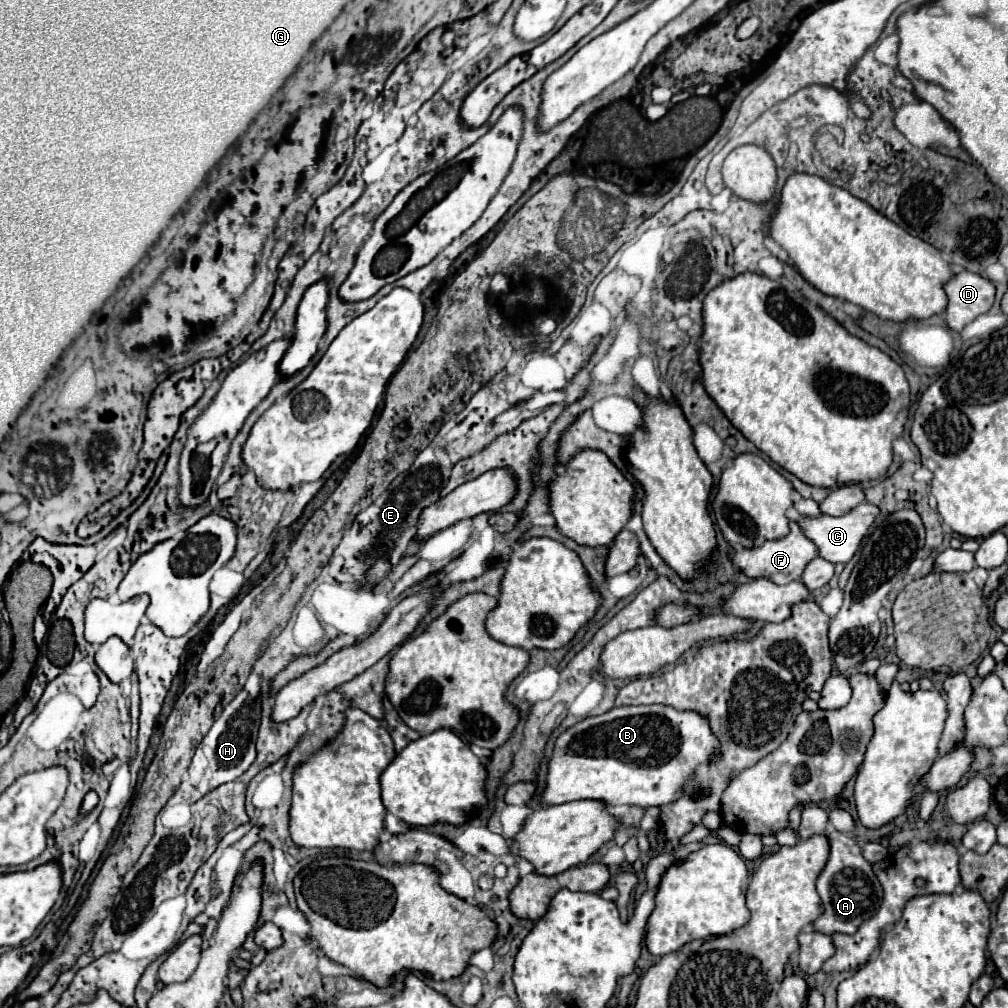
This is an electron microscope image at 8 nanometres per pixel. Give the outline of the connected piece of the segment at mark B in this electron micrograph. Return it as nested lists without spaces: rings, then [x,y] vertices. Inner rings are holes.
[[[662,704],[612,708],[602,716],[584,718],[558,736],[548,762],[542,804],[554,806],[574,800],[600,800],[606,806],[632,804],[640,808],[670,804],[676,796],[680,796],[680,788],[694,768],[704,760],[710,760],[716,752],[716,736],[712,736],[708,722],[696,712],[676,712],[674,708]]]

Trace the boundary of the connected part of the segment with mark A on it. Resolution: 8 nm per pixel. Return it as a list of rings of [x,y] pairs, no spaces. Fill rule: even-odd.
[[[838,830],[830,832],[830,860],[826,862],[824,870],[820,872],[820,876],[816,880],[816,888],[822,898],[824,914],[814,922],[814,928],[822,934],[856,932],[864,918],[874,916],[874,912],[880,904],[880,894],[882,894],[882,884],[878,882],[876,874],[872,872],[870,862],[864,860],[856,840],[852,836],[848,836],[846,832],[838,832]]]

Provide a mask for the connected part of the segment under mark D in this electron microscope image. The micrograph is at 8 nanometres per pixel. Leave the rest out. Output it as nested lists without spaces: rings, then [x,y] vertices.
[[[968,270],[954,274],[944,284],[944,290],[948,294],[948,308],[944,312],[946,324],[950,330],[956,332],[960,332],[976,316],[988,312],[994,304],[996,294],[994,284],[990,280]]]

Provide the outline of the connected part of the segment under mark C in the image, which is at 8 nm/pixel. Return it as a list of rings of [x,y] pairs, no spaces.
[[[862,502],[858,504],[856,508],[852,508],[850,512],[846,512],[844,516],[826,516],[826,514],[820,514],[820,516],[804,516],[804,518],[798,518],[798,524],[802,528],[802,532],[814,542],[814,546],[818,548],[818,556],[836,564],[836,562],[842,562],[846,564],[854,552],[858,550],[862,538],[866,536],[868,528],[872,526],[874,518],[878,514],[878,508],[868,504],[868,502]]]

